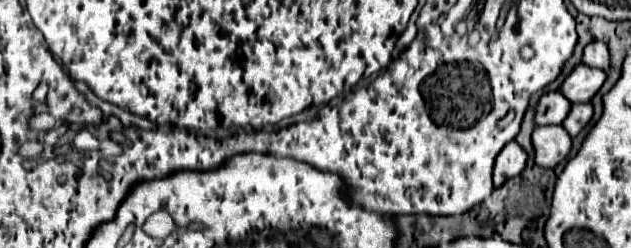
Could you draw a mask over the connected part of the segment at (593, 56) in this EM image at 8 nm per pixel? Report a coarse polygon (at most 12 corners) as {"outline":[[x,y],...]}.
{"outline":[[602,41],[584,47],[582,63],[608,69],[608,47]]}

